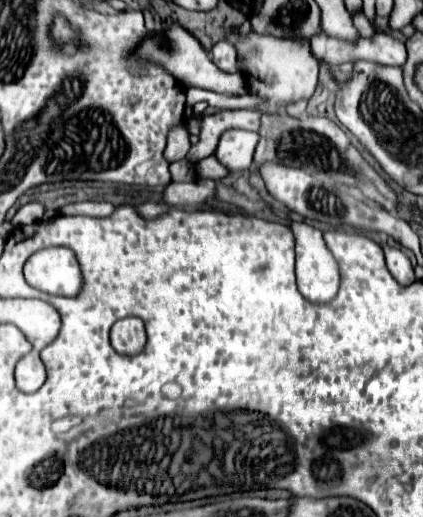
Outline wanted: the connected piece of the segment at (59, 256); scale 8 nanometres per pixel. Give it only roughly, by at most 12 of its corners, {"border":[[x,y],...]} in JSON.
{"border":[[69,248],[33,254],[25,264],[31,286],[59,296],[83,288]]}

